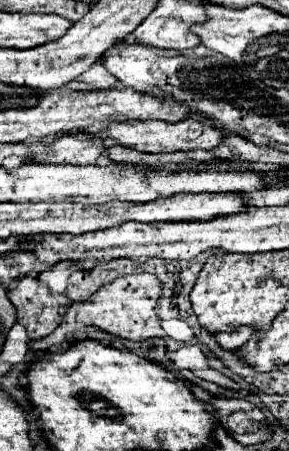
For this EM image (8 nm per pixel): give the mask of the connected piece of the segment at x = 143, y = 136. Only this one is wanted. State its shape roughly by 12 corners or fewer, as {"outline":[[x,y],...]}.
{"outline":[[202,120],[112,122],[98,132],[140,152],[214,150]]}

